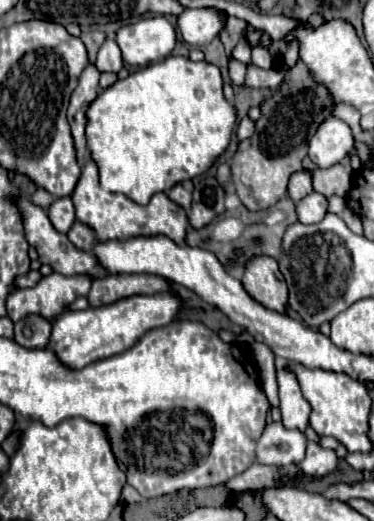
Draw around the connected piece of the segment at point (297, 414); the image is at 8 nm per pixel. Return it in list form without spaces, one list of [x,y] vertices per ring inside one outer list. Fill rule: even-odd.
[[[283,368],[277,370],[277,382],[279,382],[279,408],[285,428],[295,428],[305,432],[309,426],[309,414],[311,404],[303,398],[301,388],[295,380],[295,376]]]

